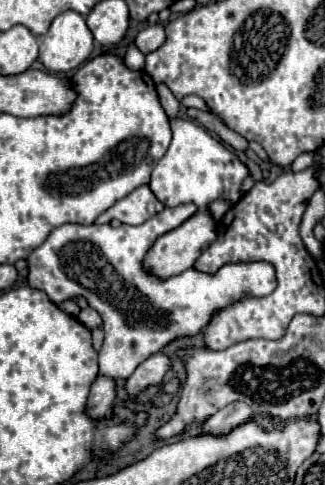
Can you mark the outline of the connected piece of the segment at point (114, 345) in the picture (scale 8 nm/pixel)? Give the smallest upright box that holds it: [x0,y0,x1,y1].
[29,204,277,378]

